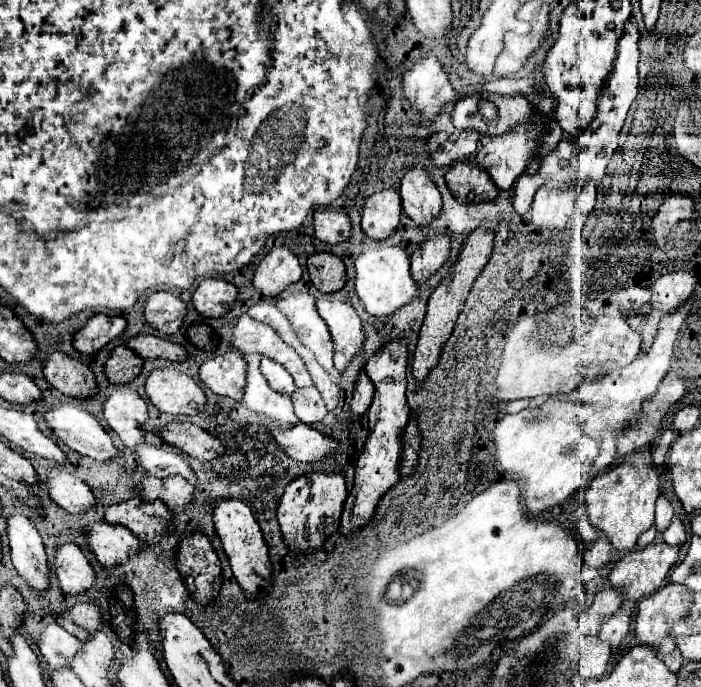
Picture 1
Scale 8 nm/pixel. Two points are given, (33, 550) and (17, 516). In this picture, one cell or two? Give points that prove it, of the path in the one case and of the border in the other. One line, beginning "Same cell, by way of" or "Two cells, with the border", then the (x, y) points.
Same cell, by way of (24, 534)

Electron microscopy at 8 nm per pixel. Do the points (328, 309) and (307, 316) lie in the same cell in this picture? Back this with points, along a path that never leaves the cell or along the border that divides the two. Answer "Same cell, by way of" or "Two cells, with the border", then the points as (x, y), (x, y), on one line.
Two cells, with the border (316, 300), (314, 303), (317, 307), (317, 312), (325, 321), (325, 324), (327, 324), (328, 333), (330, 333), (333, 339), (334, 365), (340, 373)

